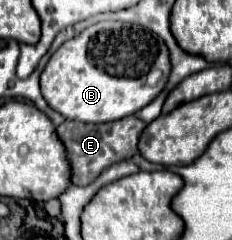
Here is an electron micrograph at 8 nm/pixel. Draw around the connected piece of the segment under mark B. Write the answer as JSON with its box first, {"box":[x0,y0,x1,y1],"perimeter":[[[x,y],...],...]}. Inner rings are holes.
{"box":[41,20,171,124],"perimeter":[[[105,20],[105,22],[97,22],[85,28],[79,36],[67,40],[51,56],[47,68],[41,74],[41,92],[43,92],[43,98],[49,102],[49,106],[57,110],[59,114],[63,114],[67,120],[89,122],[89,124],[115,122],[115,120],[133,116],[135,112],[145,108],[149,102],[153,102],[159,96],[159,92],[165,88],[169,72],[171,72],[169,48],[159,34],[133,22]],[[151,70],[159,70],[163,74],[155,86],[147,84],[147,76]]]}

